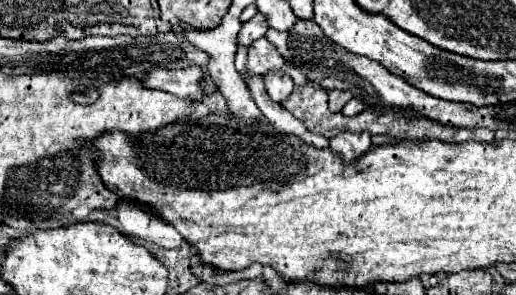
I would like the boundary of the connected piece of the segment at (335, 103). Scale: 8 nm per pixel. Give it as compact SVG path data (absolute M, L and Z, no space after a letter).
M332 91L330 97L328 97L328 103L330 103L330 109L332 111L342 111L342 107L352 99L352 95L348 91Z

